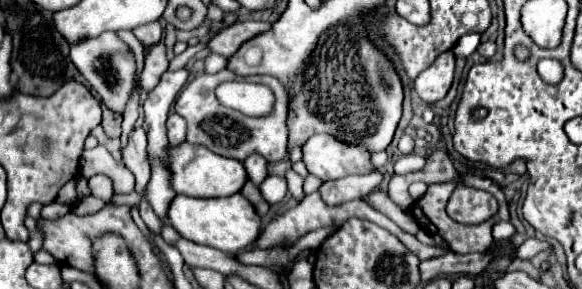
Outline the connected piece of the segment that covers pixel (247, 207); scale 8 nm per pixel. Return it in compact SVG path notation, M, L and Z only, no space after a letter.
M175 196L167 210L167 222L179 232L181 238L187 238L195 244L211 246L227 254L235 254L249 246L259 236L259 216L251 208L251 204L241 196L225 196L225 198L191 198L191 196Z

